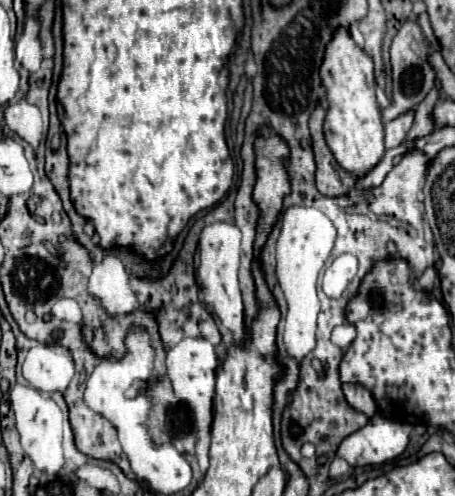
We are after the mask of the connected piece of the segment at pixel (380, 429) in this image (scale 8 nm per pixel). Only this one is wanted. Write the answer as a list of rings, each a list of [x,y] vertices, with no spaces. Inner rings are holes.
[[[374,414],[358,434],[350,434],[350,438],[342,442],[336,456],[344,458],[350,466],[382,464],[406,450],[412,430],[410,424],[390,422],[382,418],[382,414]]]

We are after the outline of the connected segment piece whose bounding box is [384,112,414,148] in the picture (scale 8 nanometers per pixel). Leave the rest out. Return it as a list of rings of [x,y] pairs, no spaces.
[[[414,112],[404,114],[402,118],[396,118],[396,120],[392,120],[392,122],[386,124],[386,128],[384,128],[386,148],[396,148],[396,146],[402,144],[406,132],[408,132],[410,126],[412,126],[412,118],[414,118]]]

